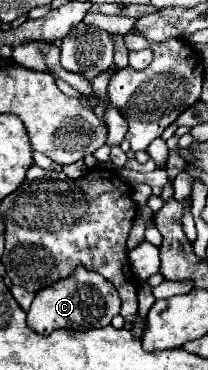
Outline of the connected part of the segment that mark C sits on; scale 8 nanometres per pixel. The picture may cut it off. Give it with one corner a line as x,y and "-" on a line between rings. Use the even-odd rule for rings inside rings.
78,267
72,277
62,279
36,293
32,307
28,311
28,325
40,335
50,335
54,329
88,331
110,325
112,317
118,315
118,311
120,311
120,297
112,287
112,283
108,283
102,275

